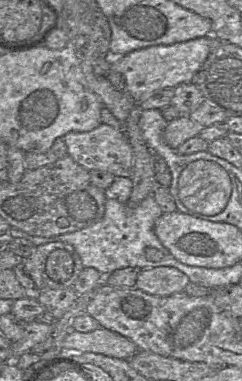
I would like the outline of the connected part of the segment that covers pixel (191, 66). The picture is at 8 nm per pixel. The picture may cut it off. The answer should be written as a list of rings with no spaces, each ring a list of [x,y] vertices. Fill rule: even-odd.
[[[209,35],[170,45],[154,45],[132,51],[123,57],[111,56],[111,66],[123,75],[130,95],[135,104],[138,104],[157,90],[193,82],[202,64],[220,42],[222,41]]]

